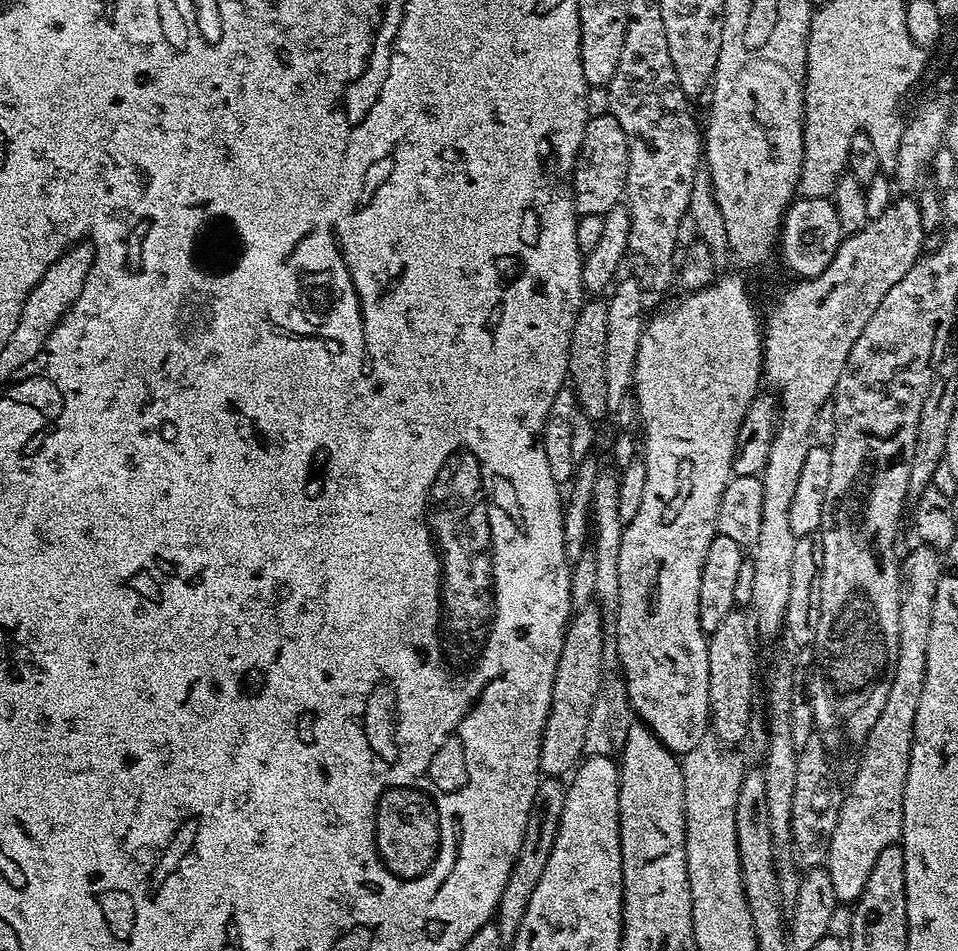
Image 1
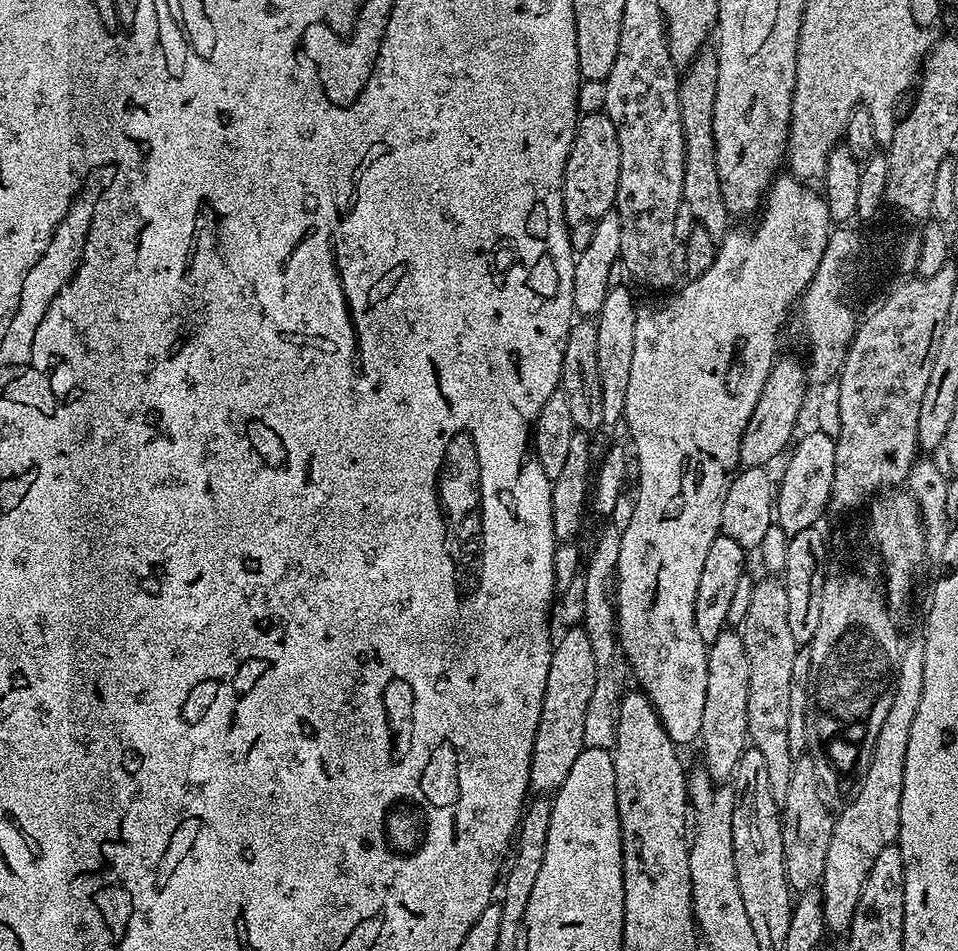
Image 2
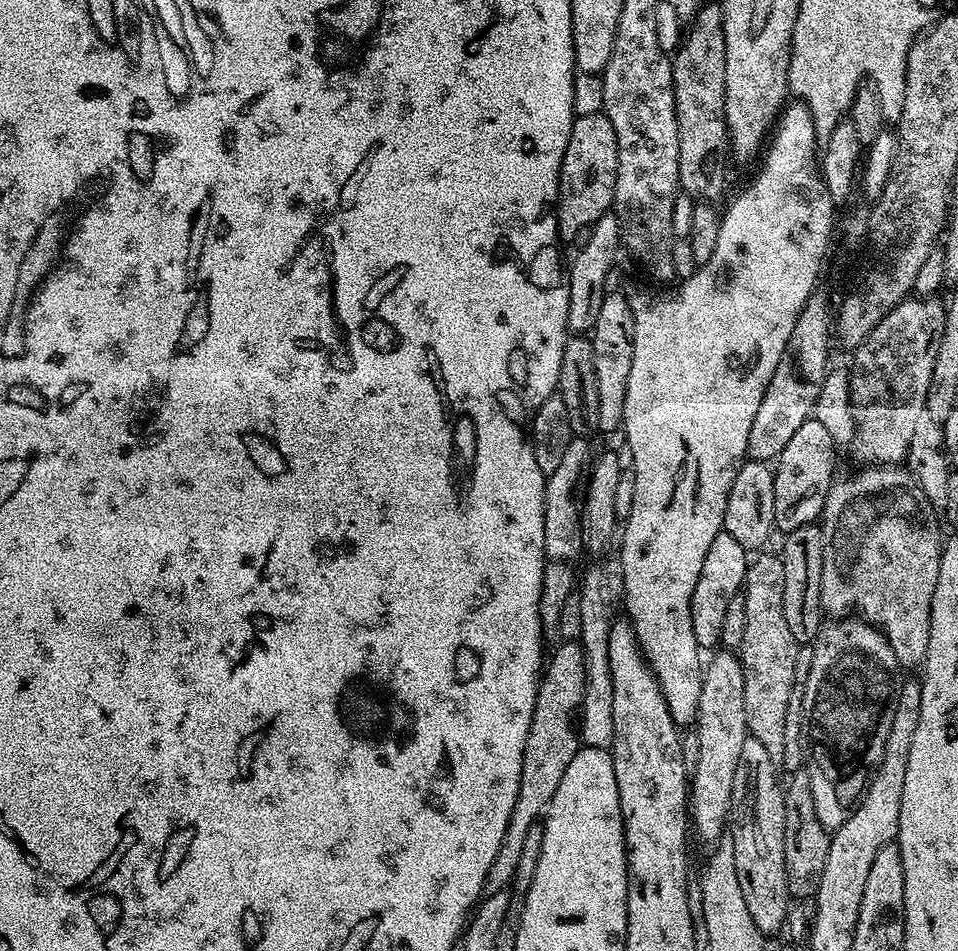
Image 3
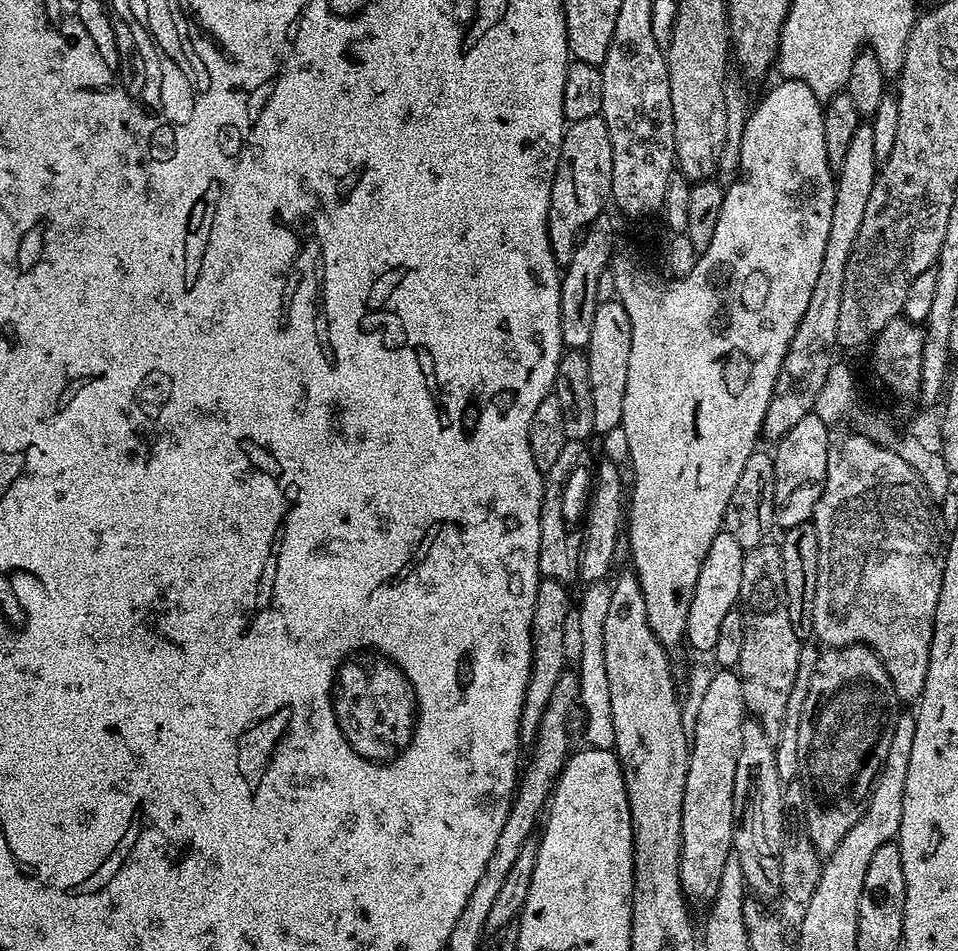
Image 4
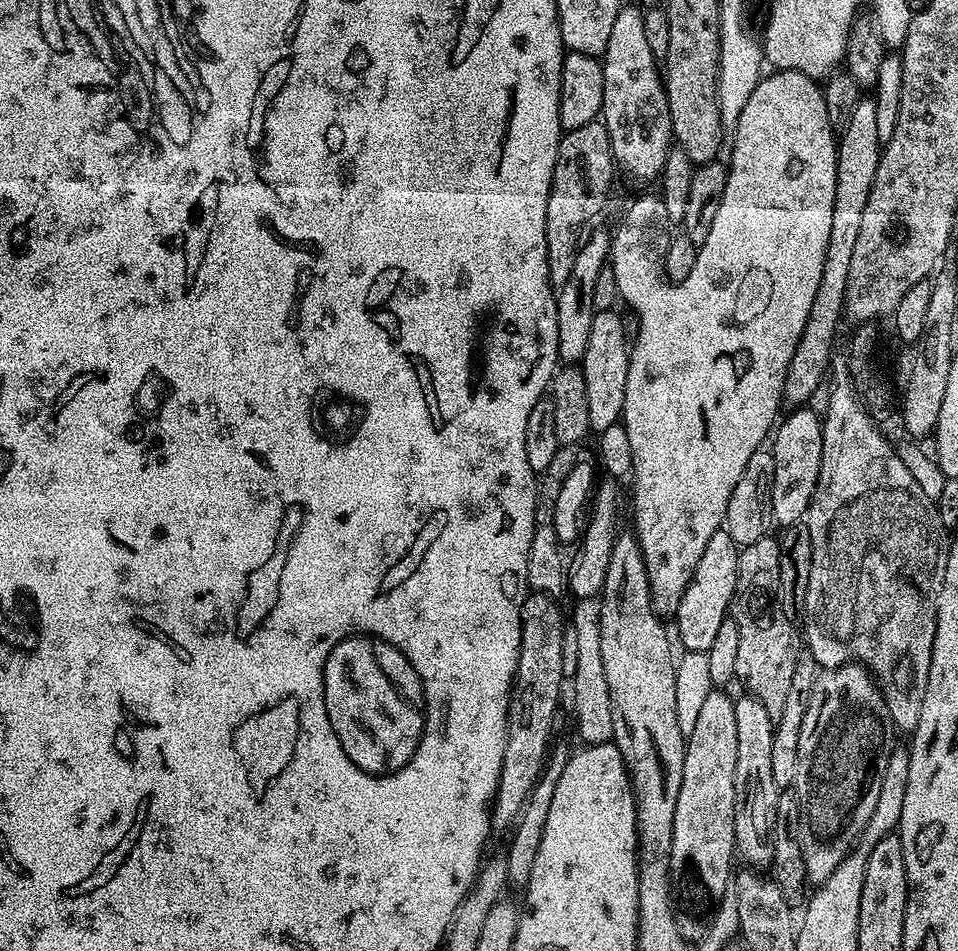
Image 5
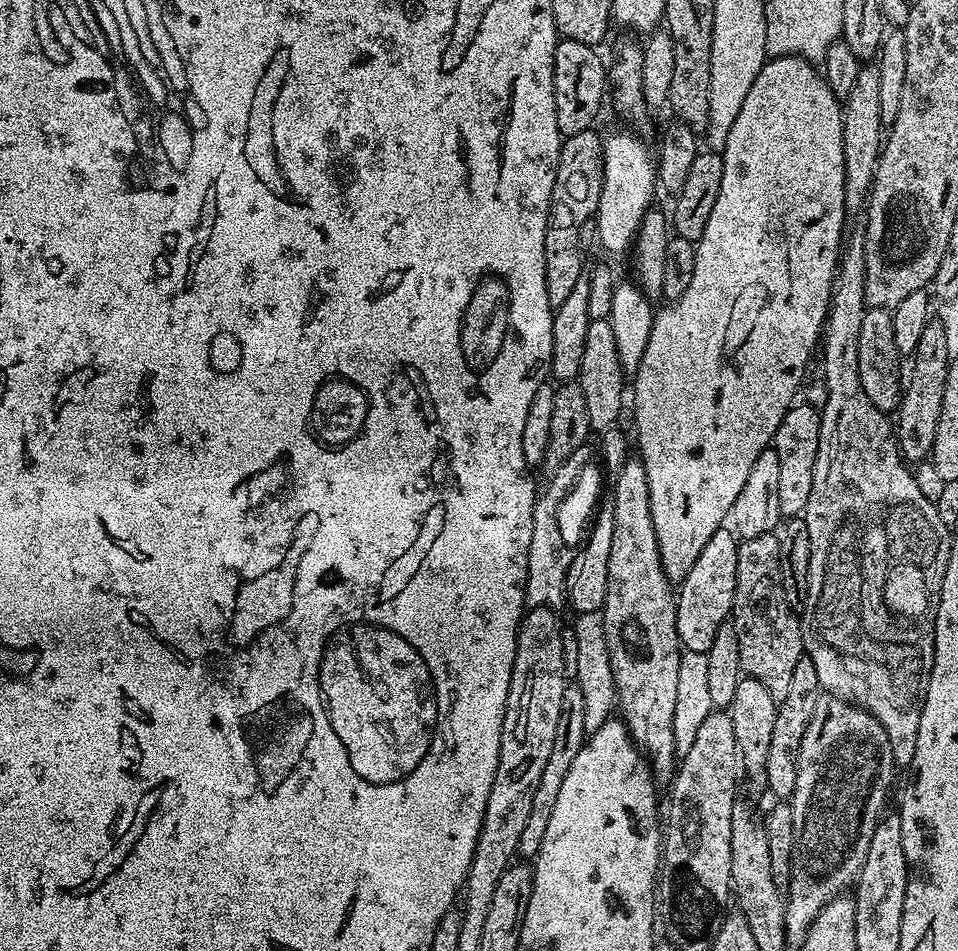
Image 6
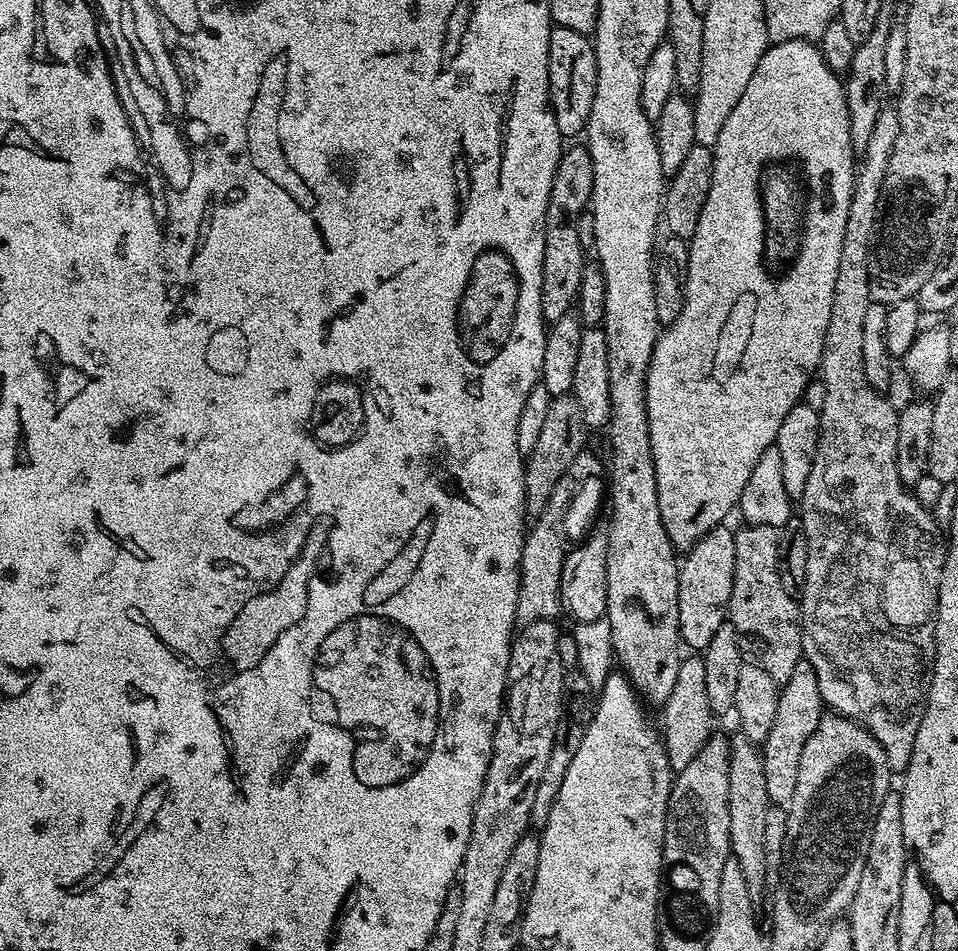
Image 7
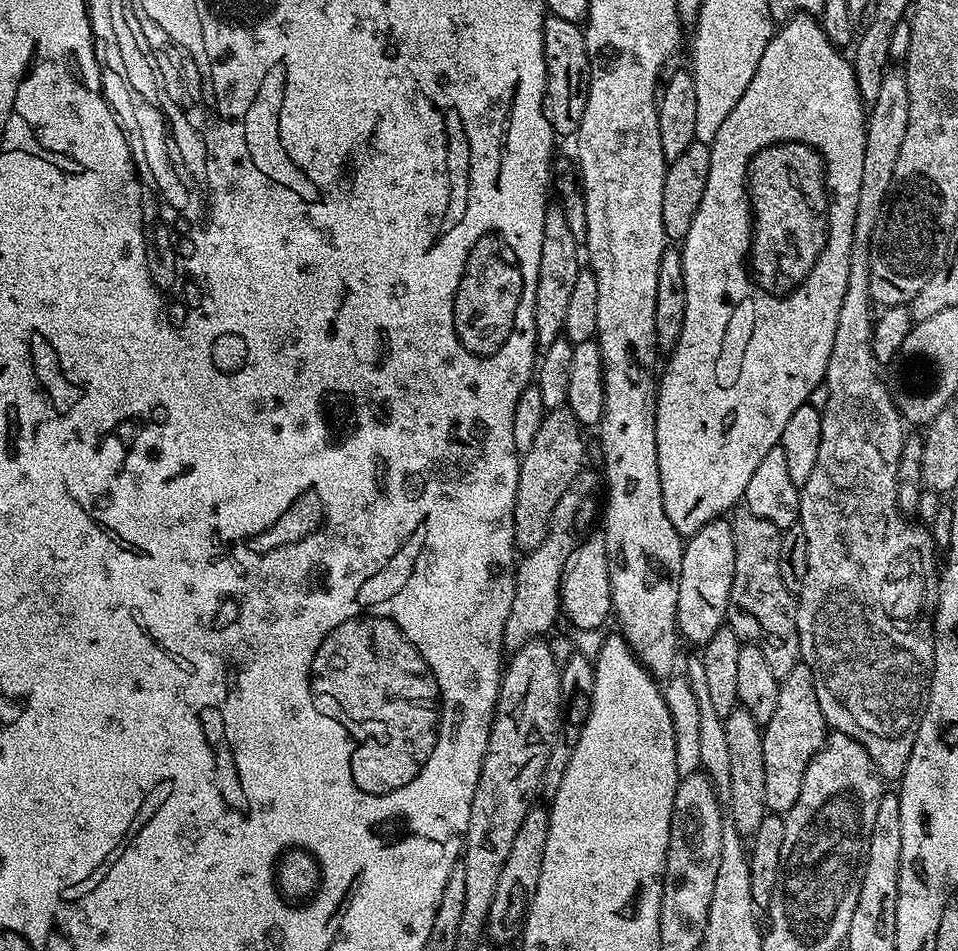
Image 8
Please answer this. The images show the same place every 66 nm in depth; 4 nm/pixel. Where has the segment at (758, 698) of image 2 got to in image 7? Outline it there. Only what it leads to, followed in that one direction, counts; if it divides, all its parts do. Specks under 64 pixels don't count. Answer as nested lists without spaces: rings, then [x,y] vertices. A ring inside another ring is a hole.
[[[744,524],[735,529],[736,545],[734,546],[734,586],[730,590],[727,619],[740,631],[741,637],[757,640],[760,643],[758,663],[770,678],[774,678],[777,686],[786,682],[798,666],[804,654],[804,635],[800,629],[800,609],[797,601],[782,586],[780,577],[780,538],[781,533],[774,526],[758,526]]]

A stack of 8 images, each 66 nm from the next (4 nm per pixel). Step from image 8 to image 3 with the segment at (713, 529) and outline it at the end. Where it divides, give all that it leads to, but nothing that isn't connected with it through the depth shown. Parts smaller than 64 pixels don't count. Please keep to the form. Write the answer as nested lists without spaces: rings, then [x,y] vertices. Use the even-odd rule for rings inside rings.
[[[721,530],[702,562],[702,574],[698,574],[698,586],[694,586],[694,598],[690,606],[694,638],[701,650],[712,647],[715,649],[720,644],[726,610],[730,602],[734,602],[741,595],[749,563],[749,553],[742,546],[738,546],[738,541],[730,538],[728,532]]]

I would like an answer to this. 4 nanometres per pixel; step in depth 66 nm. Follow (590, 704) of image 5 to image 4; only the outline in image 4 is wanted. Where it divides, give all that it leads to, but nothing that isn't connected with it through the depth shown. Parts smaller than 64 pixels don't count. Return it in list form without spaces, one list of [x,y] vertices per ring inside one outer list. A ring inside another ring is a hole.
[[[596,581],[587,585],[576,606],[579,618],[579,633],[581,635],[582,654],[576,664],[579,678],[578,704],[586,711],[584,720],[585,743],[592,748],[610,750],[614,744],[614,722],[610,705],[610,686],[607,685],[605,646],[603,645],[603,631],[606,626],[607,611],[610,610],[610,597],[613,593],[609,581]]]

